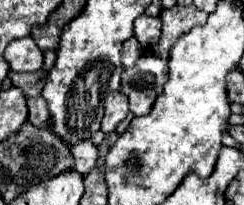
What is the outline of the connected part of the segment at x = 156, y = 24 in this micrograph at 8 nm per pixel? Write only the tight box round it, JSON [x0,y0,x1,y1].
[135,16,161,48]

